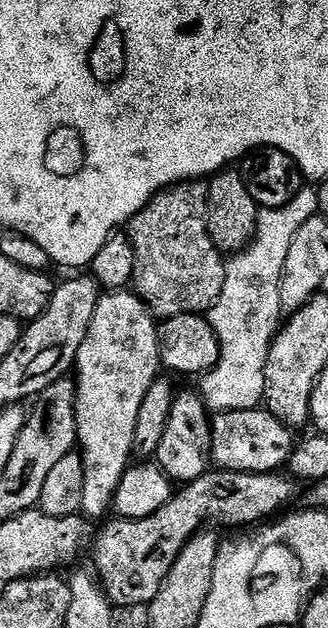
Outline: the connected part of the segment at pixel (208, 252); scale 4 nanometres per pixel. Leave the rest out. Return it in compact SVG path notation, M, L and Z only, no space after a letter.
M208 183L174 184L160 192L129 221L127 235L135 250L131 288L154 317L170 320L179 314L209 312L223 290L226 261L211 242Z

